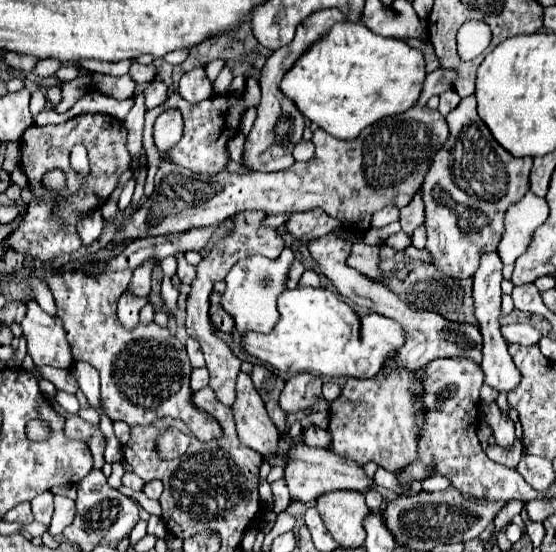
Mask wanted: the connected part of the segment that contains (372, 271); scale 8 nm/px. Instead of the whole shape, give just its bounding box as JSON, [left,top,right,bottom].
[347,235,385,283]

